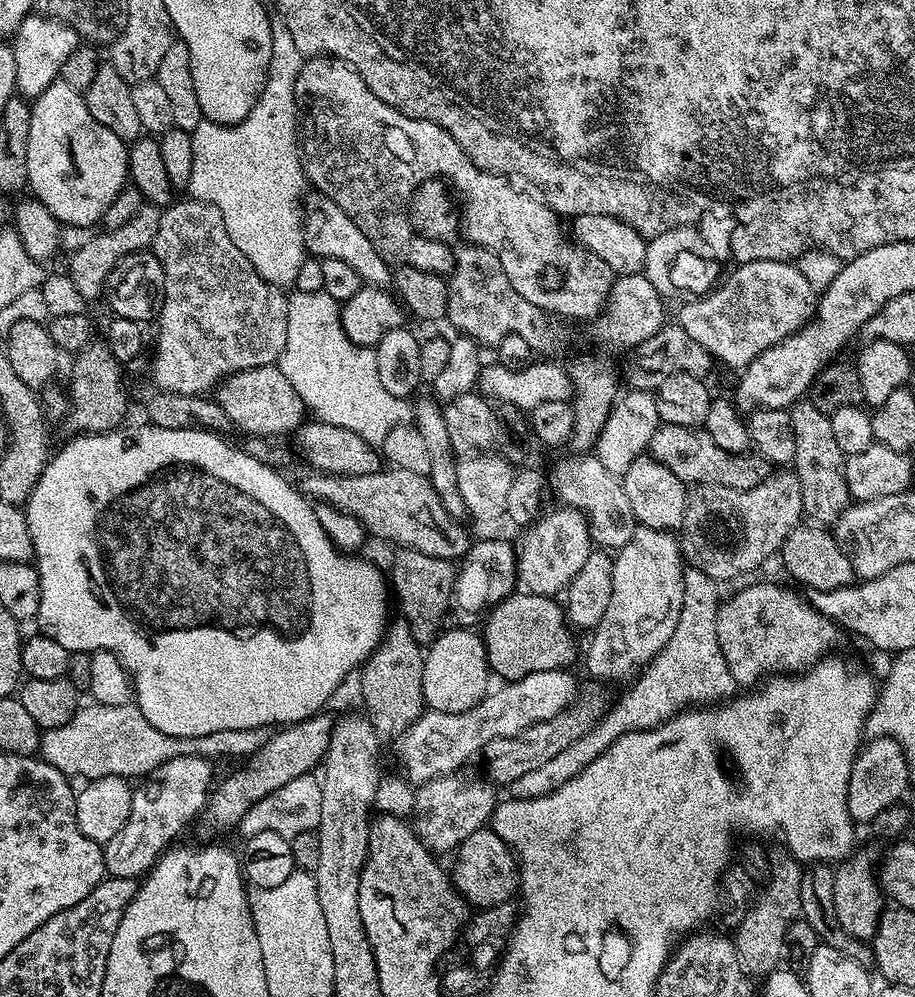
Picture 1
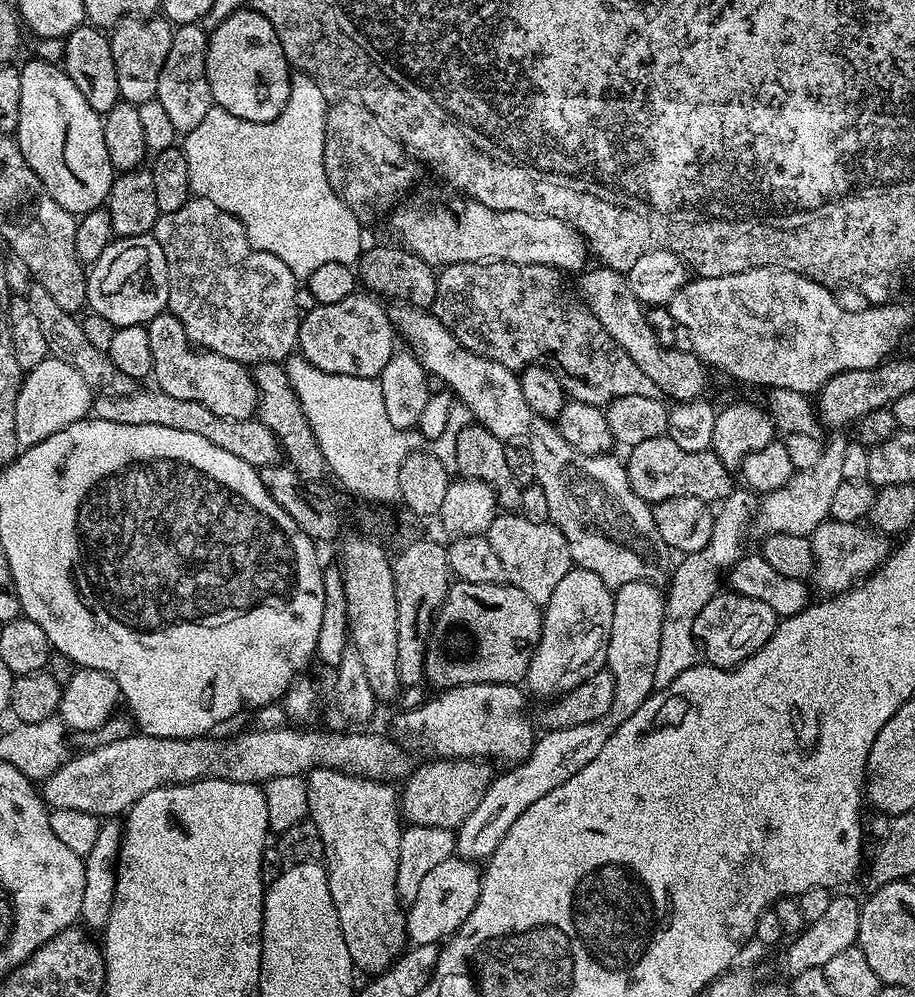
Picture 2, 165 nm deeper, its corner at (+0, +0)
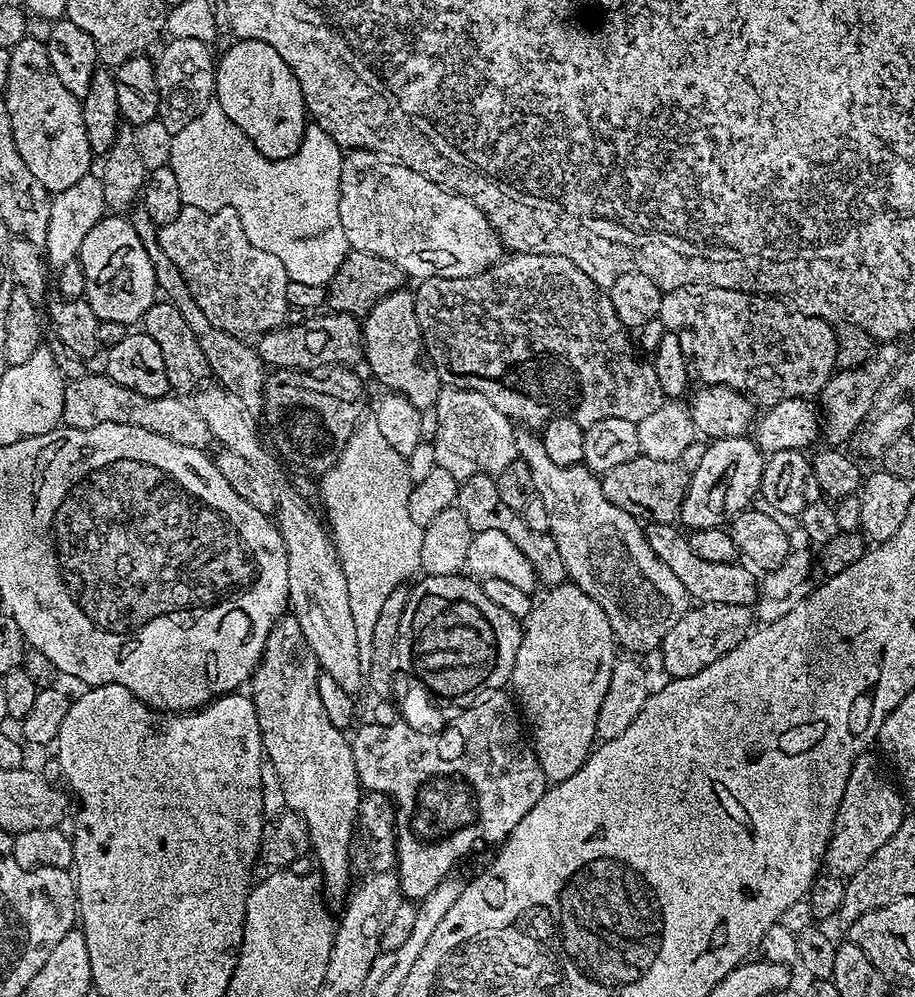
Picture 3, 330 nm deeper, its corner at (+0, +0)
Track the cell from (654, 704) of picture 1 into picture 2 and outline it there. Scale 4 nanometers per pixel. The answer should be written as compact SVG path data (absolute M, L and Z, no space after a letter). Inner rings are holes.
M736 488L719 503L712 522L712 536L702 550L685 553L672 574L670 588L666 590L662 633L659 638L658 663L655 666L654 680L657 689L669 685L674 678L686 670L697 667L702 654L693 634L694 619L702 612L710 598L716 596L722 580L722 571L733 567L744 555L744 528L755 503L755 493L748 488Z

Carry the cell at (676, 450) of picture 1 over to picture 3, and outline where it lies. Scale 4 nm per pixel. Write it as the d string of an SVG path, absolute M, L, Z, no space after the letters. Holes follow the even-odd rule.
M638 455L603 473L600 485L606 498L610 498L614 506L626 510L631 516L653 524L671 524L679 517L688 489L688 478L689 473L677 462L660 462L658 458Z

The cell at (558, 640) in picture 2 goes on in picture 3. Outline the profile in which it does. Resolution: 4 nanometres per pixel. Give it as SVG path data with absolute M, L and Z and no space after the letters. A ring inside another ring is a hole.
M565 582L549 587L545 592L548 593L533 603L532 612L523 621L518 658L514 658L510 684L516 687L514 696L526 721L530 743L536 750L544 777L555 782L575 774L597 743L598 714L610 686L610 674L618 648L602 606L598 606L598 602L594 602L594 598L590 598L590 594L583 592L577 584Z

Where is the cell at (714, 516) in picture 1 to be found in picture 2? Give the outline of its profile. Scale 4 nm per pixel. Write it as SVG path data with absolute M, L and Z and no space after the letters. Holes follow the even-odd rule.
M836 434L833 436L836 437L829 444L825 443L823 445L823 455L811 471L797 471L784 486L767 493L761 499L764 501L759 501L760 524L765 528L765 533L798 535L808 538L811 537L812 531L823 520L829 519L835 491L844 482L842 478L842 458L840 455L844 453L846 443L845 437L840 437L843 435Z

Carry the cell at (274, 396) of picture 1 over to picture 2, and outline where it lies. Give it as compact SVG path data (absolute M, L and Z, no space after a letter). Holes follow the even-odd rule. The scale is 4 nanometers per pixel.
M167 310L149 320L146 327L150 338L151 379L156 380L155 387L159 391L170 394L170 398L199 402L201 406L206 406L206 410L218 414L218 418L251 420L257 415L256 381L245 365L190 346L184 327Z

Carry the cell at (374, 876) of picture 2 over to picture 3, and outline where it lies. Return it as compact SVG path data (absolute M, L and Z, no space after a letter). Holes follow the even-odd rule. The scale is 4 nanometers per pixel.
M285 615L268 635L250 695L258 714L264 755L282 782L285 805L304 816L310 826L311 855L320 863L323 891L331 899L343 901L353 883L352 840L354 844L358 832L362 785L349 737L326 718L322 698L318 698L321 671L302 626L295 616Z

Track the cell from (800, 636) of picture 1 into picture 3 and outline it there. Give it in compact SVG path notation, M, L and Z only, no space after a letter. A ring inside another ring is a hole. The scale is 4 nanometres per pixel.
M696 604L666 634L660 643L658 657L672 678L690 678L698 670L706 670L710 662L718 662L722 654L730 654L738 642L754 631L754 612L749 605L726 606L725 604Z

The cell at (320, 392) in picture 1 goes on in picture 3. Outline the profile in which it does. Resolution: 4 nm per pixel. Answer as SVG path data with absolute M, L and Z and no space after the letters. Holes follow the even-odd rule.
M368 418L357 424L356 433L352 435L350 442L346 442L340 461L329 472L323 473L322 480L325 488L324 502L328 506L330 534L340 556L342 570L346 574L350 612L354 617L354 630L358 633L358 662L362 662L362 670L367 674L370 665L374 663L374 629L378 617L382 614L382 605L385 604L386 598L390 598L390 594L394 594L396 588L407 585L421 571L420 555L424 530L414 522L414 518L410 518L413 483L408 477L408 461L386 442L385 435L378 430L375 419ZM388 464L392 464L392 472L396 476L379 476L379 472L387 470Z

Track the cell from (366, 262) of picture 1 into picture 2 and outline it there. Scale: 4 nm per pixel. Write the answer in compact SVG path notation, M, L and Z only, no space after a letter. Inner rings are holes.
M409 310L410 312L391 313L395 331L408 339L411 351L424 365L426 372L440 376L455 397L472 411L475 423L481 424L490 434L494 434L505 442L522 442L529 448L534 458L536 479L546 490L546 502L550 502L548 520L562 530L566 542L570 546L570 554L575 567L594 570L602 582L610 589L617 589L620 585L631 580L651 581L652 576L660 572L660 563L664 560L666 549L662 538L656 529L652 517L652 508L647 500L638 498L634 494L634 486L630 486L628 469L625 461L615 454L601 454L587 456L580 453L566 442L555 423L547 419L538 418L536 412L530 408L522 394L521 377L515 371L502 366L493 360L487 360L476 352L464 348L454 338L449 328L444 326L439 318L428 310Z

